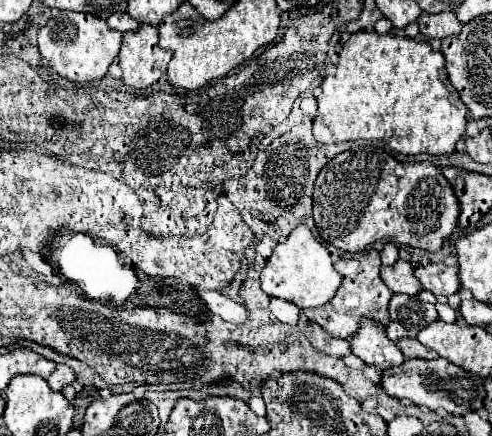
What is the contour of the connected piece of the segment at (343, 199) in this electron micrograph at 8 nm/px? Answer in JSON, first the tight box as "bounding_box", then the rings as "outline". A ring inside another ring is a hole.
{"bounding_box":[314,149,460,253],"outline":[[[364,149],[360,153],[360,159],[358,159],[358,153],[354,151],[336,155],[320,171],[314,187],[314,221],[318,227],[318,235],[320,237],[324,235],[322,237],[324,241],[348,253],[358,253],[366,245],[376,243],[380,239],[392,239],[394,243],[404,247],[440,251],[444,237],[450,237],[452,231],[456,229],[458,213],[460,211],[458,211],[456,195],[448,185],[448,181],[444,179],[442,169],[436,169],[430,161],[400,163],[392,158],[392,155],[382,151]]]}

